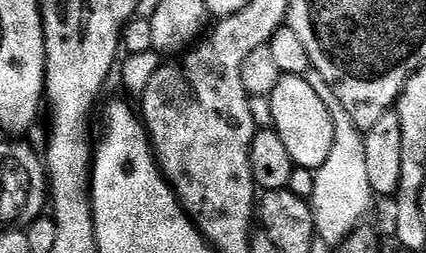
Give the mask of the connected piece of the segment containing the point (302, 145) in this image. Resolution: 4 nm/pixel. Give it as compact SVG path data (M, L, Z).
M281 75L278 86L270 97L272 127L278 138L282 138L286 151L297 168L320 168L322 162L330 158L330 146L334 146L334 112L333 109L328 109L329 101L320 97L321 89L317 88L304 76Z

